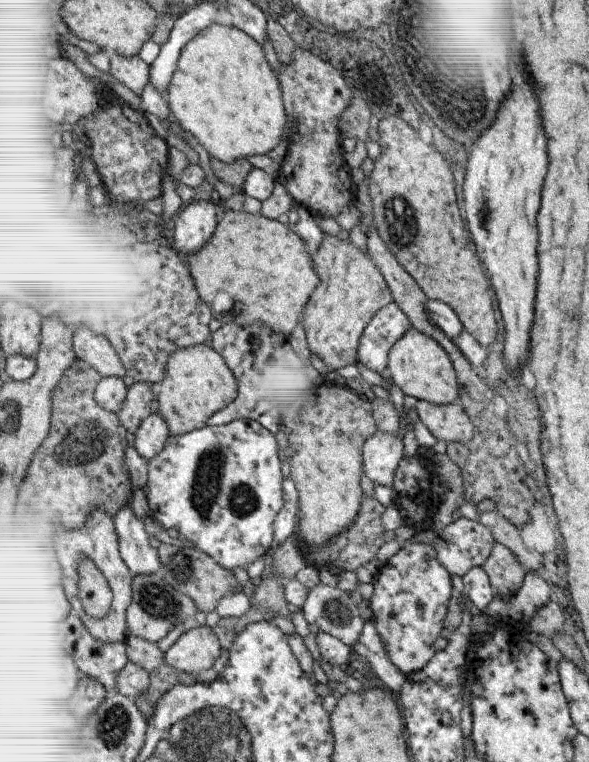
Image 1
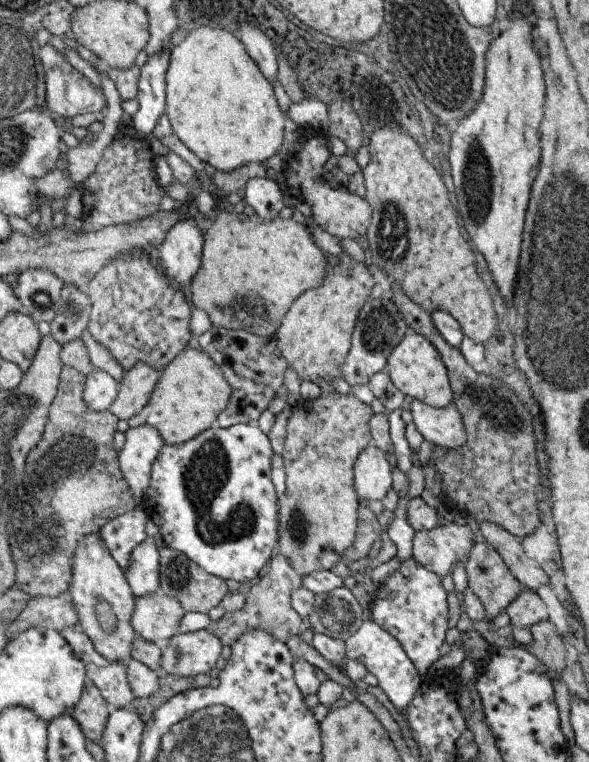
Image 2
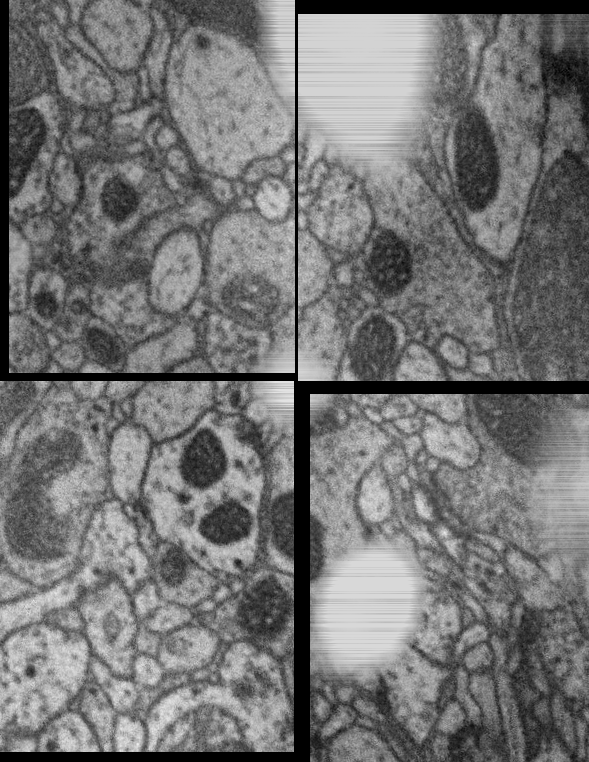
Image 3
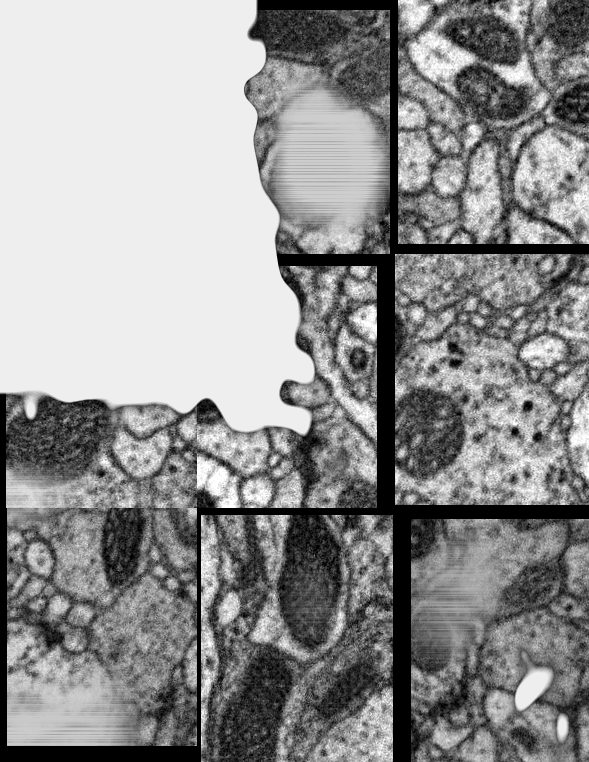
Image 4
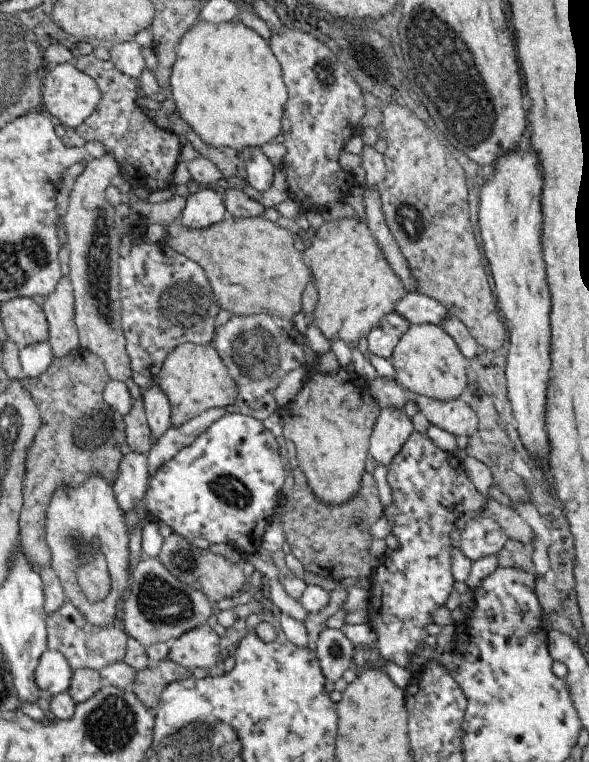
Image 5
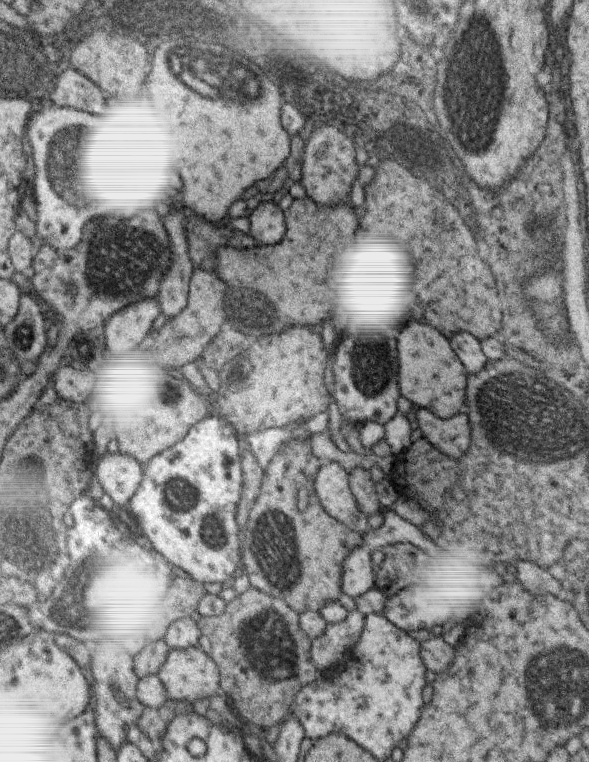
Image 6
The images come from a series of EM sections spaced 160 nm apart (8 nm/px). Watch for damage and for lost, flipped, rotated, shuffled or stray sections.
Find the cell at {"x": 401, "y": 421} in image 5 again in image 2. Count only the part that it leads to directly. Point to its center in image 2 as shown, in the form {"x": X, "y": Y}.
{"x": 374, "y": 470}

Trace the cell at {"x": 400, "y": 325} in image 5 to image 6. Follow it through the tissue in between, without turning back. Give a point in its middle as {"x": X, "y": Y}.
{"x": 367, "y": 387}

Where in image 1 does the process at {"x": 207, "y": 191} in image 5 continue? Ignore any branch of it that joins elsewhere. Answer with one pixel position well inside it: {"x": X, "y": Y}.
{"x": 196, "y": 227}

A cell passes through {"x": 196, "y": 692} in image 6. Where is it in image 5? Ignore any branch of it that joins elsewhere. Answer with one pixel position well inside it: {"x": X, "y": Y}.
{"x": 200, "y": 648}

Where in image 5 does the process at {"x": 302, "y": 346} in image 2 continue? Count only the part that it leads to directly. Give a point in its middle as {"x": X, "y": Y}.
{"x": 357, "y": 284}

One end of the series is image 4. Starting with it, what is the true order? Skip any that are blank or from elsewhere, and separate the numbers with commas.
4, 6, 3, 2, 1, 5

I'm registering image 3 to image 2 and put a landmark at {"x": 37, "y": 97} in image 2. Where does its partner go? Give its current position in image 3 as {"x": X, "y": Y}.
{"x": 46, "y": 89}

